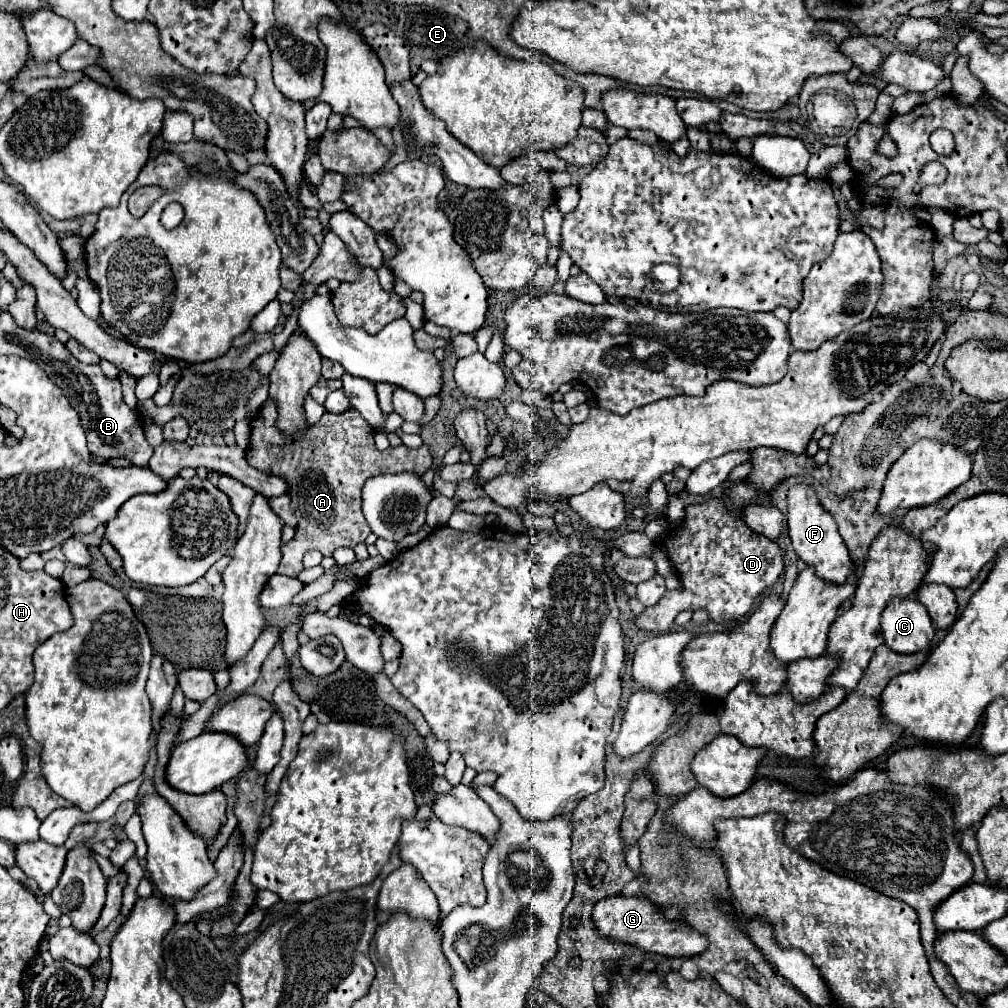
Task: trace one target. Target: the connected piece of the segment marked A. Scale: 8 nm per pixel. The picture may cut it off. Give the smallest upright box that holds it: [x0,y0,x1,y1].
[246,398,432,576]

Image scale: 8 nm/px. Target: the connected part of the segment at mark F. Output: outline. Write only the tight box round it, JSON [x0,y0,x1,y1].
[786,482,854,584]

